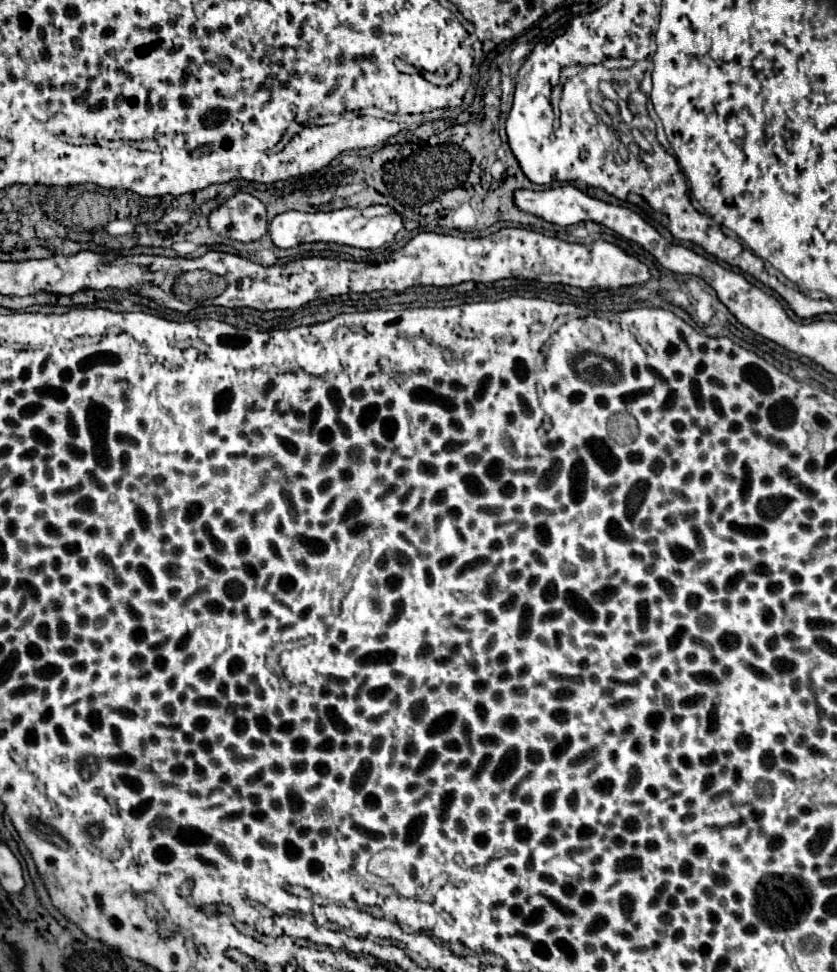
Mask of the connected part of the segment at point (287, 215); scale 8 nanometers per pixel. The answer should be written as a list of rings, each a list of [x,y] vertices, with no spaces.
[[[371,205],[365,209],[337,209],[337,211],[317,211],[317,213],[303,213],[303,211],[285,211],[279,213],[271,225],[269,235],[277,247],[289,249],[299,243],[313,243],[313,241],[327,241],[327,243],[343,243],[361,249],[377,249],[389,241],[393,241],[395,233],[403,229],[401,215],[389,205]]]

